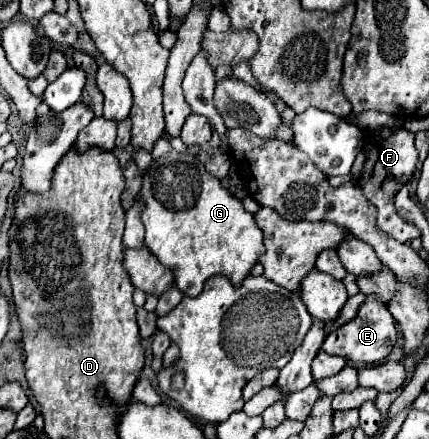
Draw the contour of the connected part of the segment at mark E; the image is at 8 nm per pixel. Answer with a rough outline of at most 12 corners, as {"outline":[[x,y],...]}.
{"outline":[[367,297],[353,321],[329,331],[323,351],[383,361],[397,341],[391,313]]}

